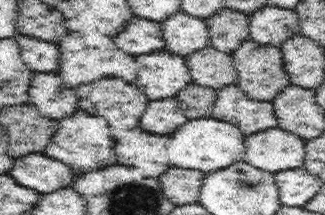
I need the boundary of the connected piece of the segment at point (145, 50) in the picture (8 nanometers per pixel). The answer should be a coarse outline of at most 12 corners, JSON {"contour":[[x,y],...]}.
{"contour":[[133,18],[114,40],[134,58],[166,50],[162,23]]}

